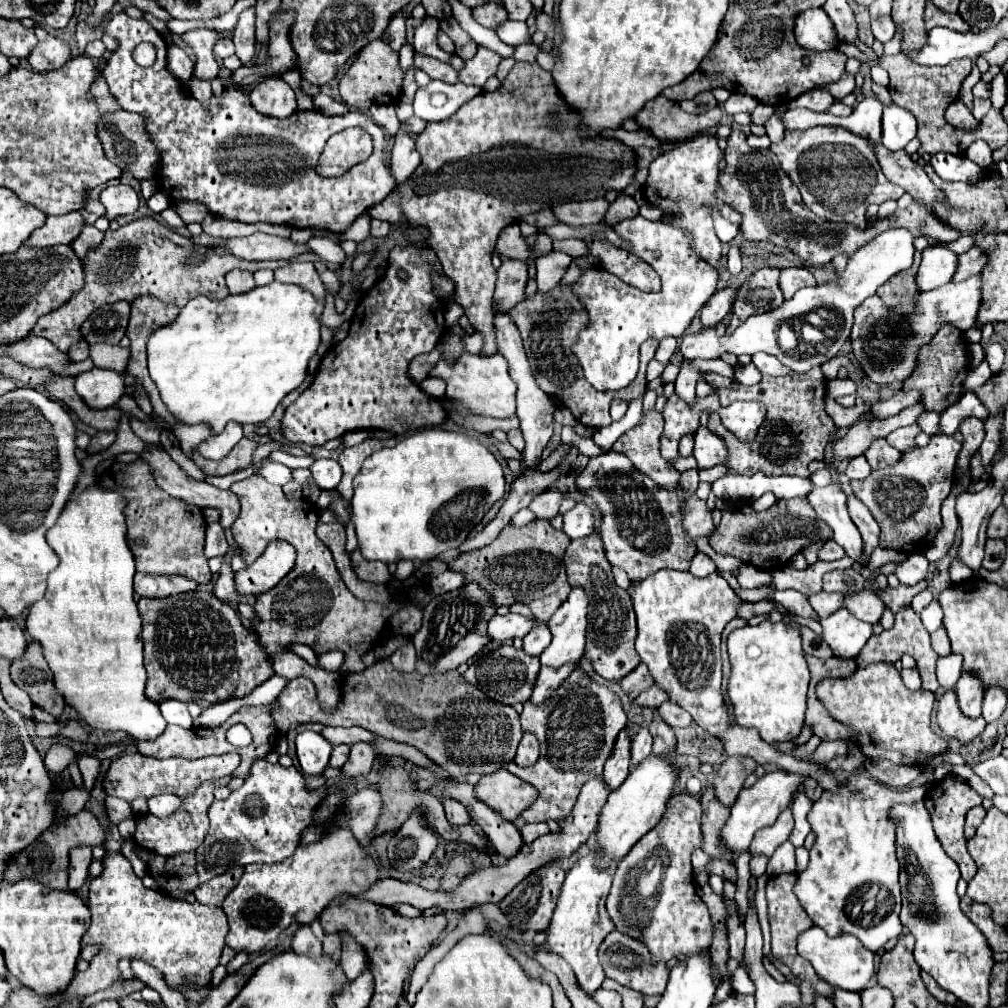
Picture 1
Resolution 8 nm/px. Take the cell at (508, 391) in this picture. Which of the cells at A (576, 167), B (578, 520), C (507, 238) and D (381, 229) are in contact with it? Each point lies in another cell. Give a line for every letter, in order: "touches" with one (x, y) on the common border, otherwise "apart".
A: touches (488, 355)
B: apart
C: apart
D: apart

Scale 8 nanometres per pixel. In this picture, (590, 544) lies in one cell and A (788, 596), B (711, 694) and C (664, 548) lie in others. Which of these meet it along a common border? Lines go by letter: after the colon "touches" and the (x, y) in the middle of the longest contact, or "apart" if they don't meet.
A: apart
B: touches (636, 625)
C: touches (603, 549)

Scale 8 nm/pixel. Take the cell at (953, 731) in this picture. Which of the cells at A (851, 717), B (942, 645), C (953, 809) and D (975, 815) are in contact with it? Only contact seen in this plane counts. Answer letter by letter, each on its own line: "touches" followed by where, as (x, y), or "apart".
A: touches (943, 736)
B: apart
C: apart
D: apart

